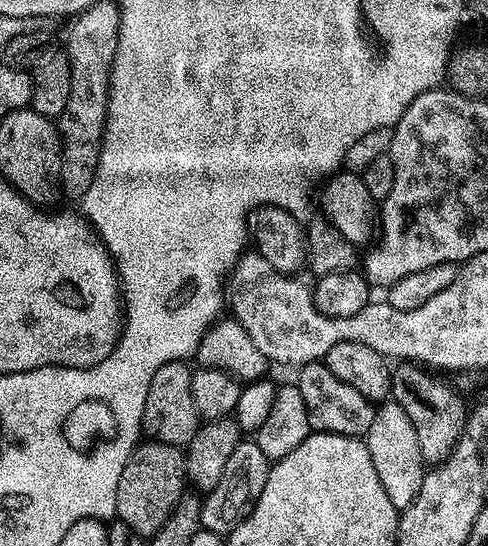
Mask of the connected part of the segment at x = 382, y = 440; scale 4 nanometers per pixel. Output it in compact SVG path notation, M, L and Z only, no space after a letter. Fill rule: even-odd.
M392 402L382 403L373 413L373 421L364 442L369 448L375 474L379 474L383 490L387 490L387 498L391 498L391 502L399 510L408 508L419 494L427 465L421 457L419 438L415 438L415 426L411 426L411 418L403 414L403 406Z

